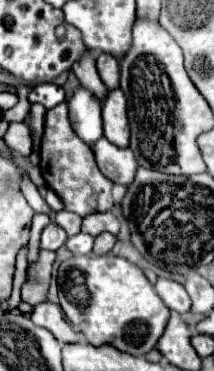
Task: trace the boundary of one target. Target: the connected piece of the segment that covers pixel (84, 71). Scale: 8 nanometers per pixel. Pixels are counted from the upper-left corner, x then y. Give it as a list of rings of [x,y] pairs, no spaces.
[[[91,55],[83,57],[81,63],[75,63],[75,65],[73,65],[73,73],[77,75],[81,87],[87,89],[87,91],[91,91],[99,101],[103,101],[103,99],[107,97],[109,91],[107,91],[107,87],[103,85],[103,81],[99,79],[97,69],[95,69],[95,59],[93,59]]]

